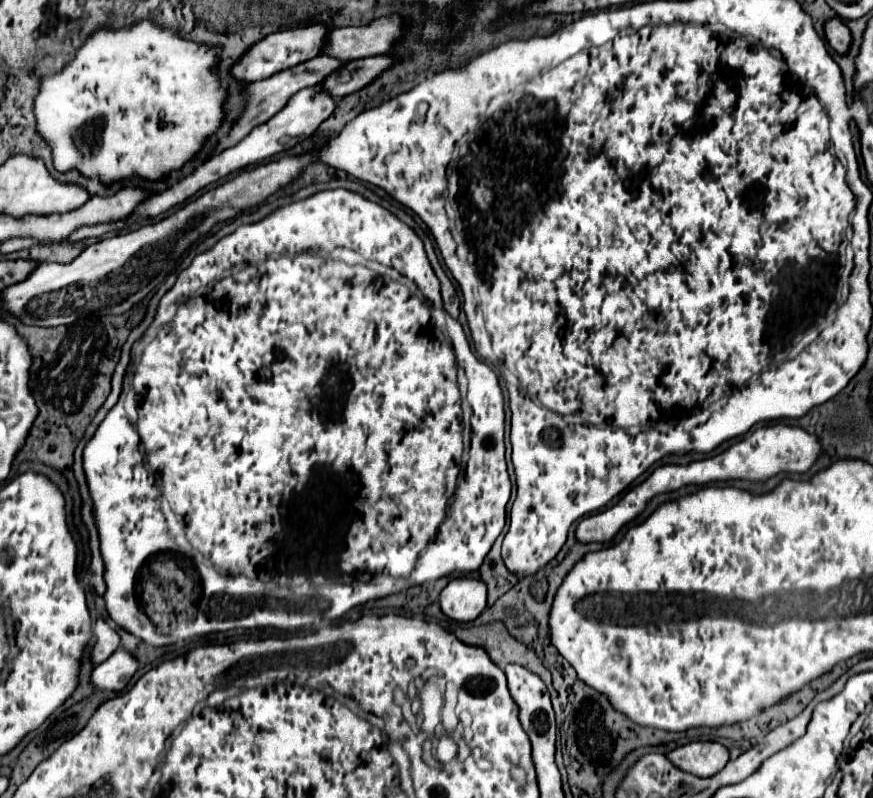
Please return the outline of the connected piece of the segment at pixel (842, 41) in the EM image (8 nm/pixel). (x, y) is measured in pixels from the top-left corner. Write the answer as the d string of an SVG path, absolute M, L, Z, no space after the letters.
M832 17L824 23L824 33L826 33L826 39L830 43L830 47L844 55L848 51L848 45L850 45L850 31L848 27L842 23L842 19L838 17Z

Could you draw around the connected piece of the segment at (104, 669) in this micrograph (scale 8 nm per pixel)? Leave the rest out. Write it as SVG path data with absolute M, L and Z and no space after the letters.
M124 649L112 653L104 663L94 667L90 681L96 691L122 691L138 671L138 661Z

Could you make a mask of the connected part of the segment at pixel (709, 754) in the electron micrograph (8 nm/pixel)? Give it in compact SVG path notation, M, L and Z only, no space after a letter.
M694 741L676 747L666 755L670 763L696 777L712 777L728 763L728 749L722 743Z

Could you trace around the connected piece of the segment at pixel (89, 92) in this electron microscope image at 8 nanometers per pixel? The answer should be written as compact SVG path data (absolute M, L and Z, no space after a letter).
M150 21L130 29L92 33L62 73L42 79L36 97L38 131L52 147L54 167L62 173L74 167L88 177L98 175L108 185L130 175L162 179L172 169L180 169L222 121L226 85L212 73L216 53L218 49L184 41L178 33L160 29Z

